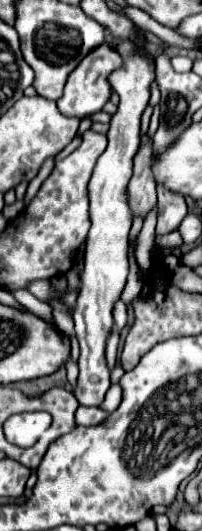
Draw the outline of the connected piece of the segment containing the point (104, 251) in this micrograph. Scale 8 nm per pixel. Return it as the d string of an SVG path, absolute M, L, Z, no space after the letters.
M137 46L141 54L123 60L123 66L109 76L111 88L119 94L121 102L111 118L107 132L109 146L97 160L93 176L89 180L89 216L91 230L85 244L85 270L81 278L81 292L75 302L75 334L81 346L79 356L79 384L73 390L81 406L99 406L109 390L109 368L105 362L105 342L113 328L113 304L119 300L127 276L129 276L129 230L131 230L131 206L127 204L127 184L133 172L133 156L139 150L139 126L141 114L149 102L149 86L155 80L155 68L145 58L145 50Z

